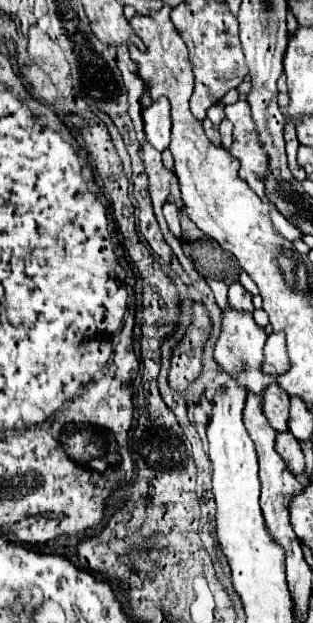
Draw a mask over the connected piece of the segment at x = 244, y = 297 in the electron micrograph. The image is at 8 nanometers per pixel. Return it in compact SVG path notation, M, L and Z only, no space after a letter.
M233 283L229 287L229 305L235 311L253 311L253 303L251 303L251 295L241 287L241 283Z

